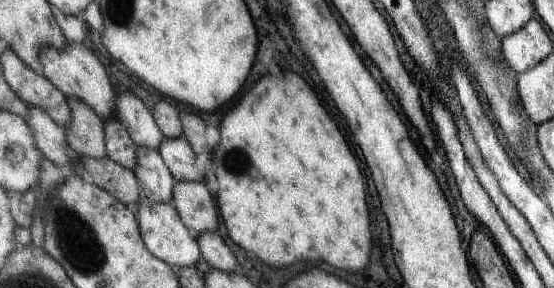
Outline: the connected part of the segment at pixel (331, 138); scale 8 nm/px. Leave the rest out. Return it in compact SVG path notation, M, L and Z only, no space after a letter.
M285 72L283 76L271 76L265 74L263 78L257 80L257 84L239 100L239 104L235 108L231 108L231 112L227 112L221 120L221 126L218 126L221 132L219 144L212 149L212 170L216 176L217 192L214 195L219 212L223 217L228 235L231 240L245 248L247 252L253 252L255 256L259 256L263 262L267 262L269 266L287 266L295 260L313 260L313 262L327 262L335 268L343 268L343 270L363 270L363 266L369 262L369 250L371 250L371 230L369 230L369 208L367 208L367 192L365 192L365 182L363 182L363 174L361 168L355 160L355 156L351 154L343 134L339 132L339 128L335 126L335 122L329 118L327 110L321 106L317 94L307 86L307 82L293 72Z

